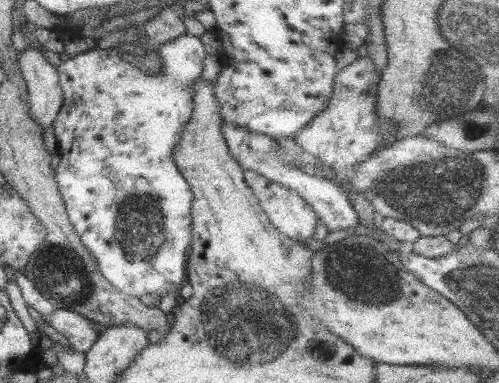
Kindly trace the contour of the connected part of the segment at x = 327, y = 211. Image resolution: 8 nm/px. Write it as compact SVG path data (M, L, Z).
M223 122L221 131L228 145L229 153L240 162L242 168L253 170L268 178L268 180L295 190L314 209L314 213L322 220L329 232L358 226L359 217L354 210L354 204L350 202L347 193L343 191L342 187L320 176L312 175L300 167L292 168L281 162L279 156L277 156L277 148L280 147L280 141L232 123Z

